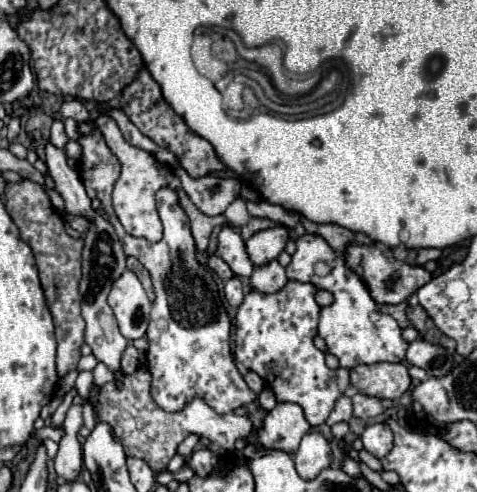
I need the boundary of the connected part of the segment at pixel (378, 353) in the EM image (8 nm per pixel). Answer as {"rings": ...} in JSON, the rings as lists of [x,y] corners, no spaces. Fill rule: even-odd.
{"rings":[[[304,234],[296,240],[296,252],[290,266],[286,268],[288,280],[310,282],[316,288],[324,288],[334,294],[330,306],[320,308],[318,336],[324,338],[328,352],[334,354],[342,368],[354,368],[358,364],[376,364],[376,362],[404,362],[408,342],[402,340],[402,330],[396,320],[380,310],[372,300],[368,288],[358,278],[354,270],[346,266],[346,260],[338,256],[324,238],[314,234]]]}

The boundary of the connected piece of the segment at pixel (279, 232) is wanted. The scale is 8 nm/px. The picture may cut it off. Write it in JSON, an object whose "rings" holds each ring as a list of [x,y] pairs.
{"rings":[[[284,226],[268,228],[262,232],[256,232],[250,240],[246,240],[246,252],[254,266],[264,266],[270,260],[278,258],[278,254],[284,250],[288,240],[288,232]]]}

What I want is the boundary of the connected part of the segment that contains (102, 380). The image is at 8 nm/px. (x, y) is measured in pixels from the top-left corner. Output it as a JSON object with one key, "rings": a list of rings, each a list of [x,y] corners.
{"rings":[[[99,362],[92,371],[94,384],[102,387],[104,384],[115,380],[115,373],[107,368],[105,364]]]}

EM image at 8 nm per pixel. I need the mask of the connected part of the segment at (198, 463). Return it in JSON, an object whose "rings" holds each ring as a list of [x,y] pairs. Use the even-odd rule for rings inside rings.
{"rings":[[[200,448],[200,450],[194,450],[190,460],[188,460],[188,466],[194,470],[194,474],[198,476],[208,476],[210,472],[214,472],[214,468],[218,466],[218,456],[214,456],[208,448]]]}

